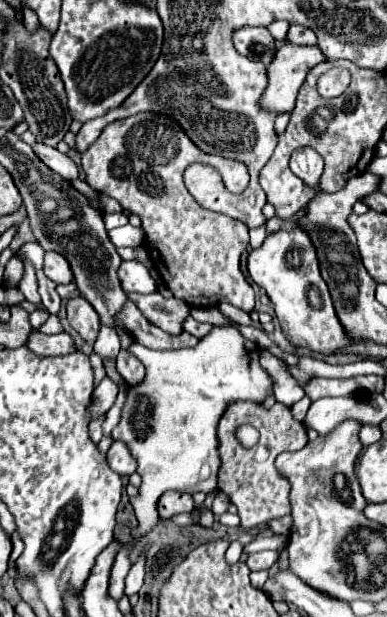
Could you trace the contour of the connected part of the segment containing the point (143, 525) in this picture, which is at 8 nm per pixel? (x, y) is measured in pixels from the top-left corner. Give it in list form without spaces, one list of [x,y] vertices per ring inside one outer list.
[[[214,327],[200,343],[192,349],[178,351],[154,351],[132,343],[128,347],[144,367],[146,377],[136,389],[128,391],[126,405],[122,409],[122,419],[112,431],[114,439],[128,443],[132,455],[138,461],[138,473],[142,485],[136,497],[130,497],[138,527],[132,529],[132,543],[122,545],[112,565],[110,595],[117,601],[124,595],[124,579],[132,567],[130,551],[132,547],[152,531],[158,523],[156,503],[160,495],[168,489],[180,493],[216,493],[218,485],[218,439],[216,423],[228,407],[228,403],[238,399],[250,399],[262,403],[268,393],[272,393],[272,379],[260,367],[260,349],[244,339],[236,329]]]

